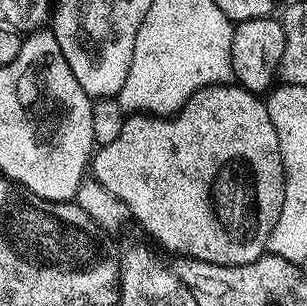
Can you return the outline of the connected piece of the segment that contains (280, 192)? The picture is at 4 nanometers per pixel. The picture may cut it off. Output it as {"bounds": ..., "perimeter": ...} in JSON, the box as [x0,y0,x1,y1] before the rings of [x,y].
{"bounds":[92,83,286,265],"perimeter":[[[237,83],[209,85],[203,89],[197,89],[188,99],[188,103],[184,103],[184,107],[173,115],[135,113],[127,116],[124,128],[120,130],[120,136],[112,143],[101,146],[93,154],[92,177],[113,197],[123,201],[129,216],[135,217],[168,252],[179,253],[179,258],[182,259],[203,261],[209,265],[243,265],[252,263],[257,257],[263,256],[267,252],[268,239],[280,219],[286,190],[286,172],[280,155],[280,139],[276,139],[276,127],[272,127],[272,119],[266,110],[266,102],[259,94],[249,93]]]}

